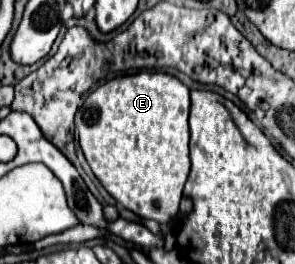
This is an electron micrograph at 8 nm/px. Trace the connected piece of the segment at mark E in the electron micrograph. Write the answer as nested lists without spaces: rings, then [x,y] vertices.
[[[164,72],[121,74],[90,92],[76,112],[76,132],[94,176],[108,190],[108,194],[140,218],[162,224],[170,222],[178,214],[182,190],[190,172],[188,116],[190,90],[178,78]]]

